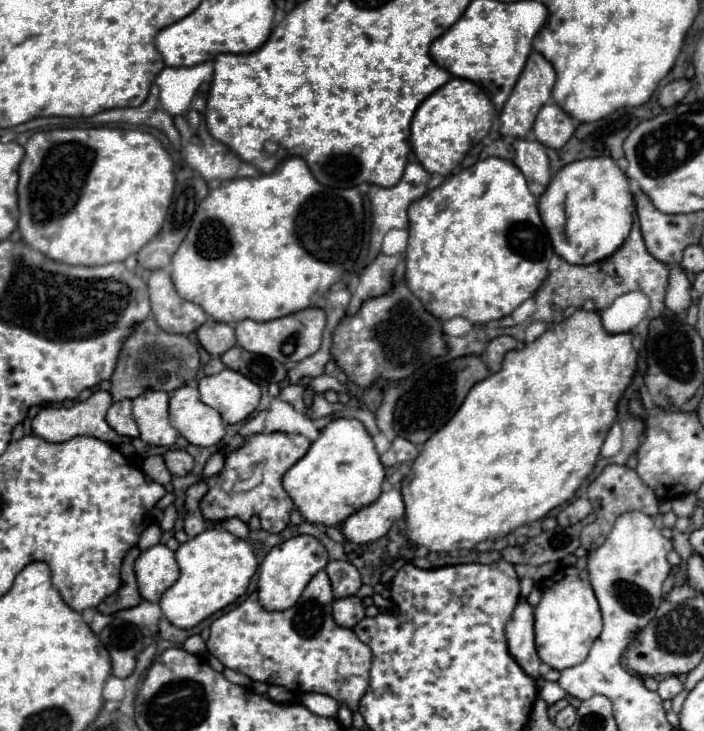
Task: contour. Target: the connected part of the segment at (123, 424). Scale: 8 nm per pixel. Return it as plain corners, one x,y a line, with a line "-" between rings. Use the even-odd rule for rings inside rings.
121,400
121,402
111,404
111,408
107,412
107,420
109,420
109,426
121,436
131,436
131,438
139,436
137,424
131,416
131,402
129,400

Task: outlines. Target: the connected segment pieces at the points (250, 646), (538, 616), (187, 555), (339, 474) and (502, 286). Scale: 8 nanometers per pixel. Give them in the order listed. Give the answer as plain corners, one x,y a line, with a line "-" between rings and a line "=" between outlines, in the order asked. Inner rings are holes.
325,570
317,572
295,608
269,612
259,604
257,592
211,624
207,650
225,666
249,676
253,682
277,684
291,692
317,692
347,704
353,712
369,688
371,650
349,628
335,624
331,604
335,596
=
567,566
543,580
543,596
533,614
537,654
541,662
555,670
565,670
581,664
587,658
593,640
601,634
601,612
589,584
587,570
579,570
575,566
=
211,528
187,540
179,546
175,556
181,574
177,582
165,590
159,606
163,616
173,626
183,630
197,626
207,616
215,614
217,610
223,610
225,606
233,604
239,596
243,596
247,592
251,576
257,570
257,558
251,546
223,528
=
335,418
319,432
319,438
311,442
307,454
287,470
283,488
305,520
339,526
345,516
377,500
383,480
385,468
365,426
355,418
=
487,158
487,160
473,164
471,168
461,170
459,174
449,176
441,186
433,188
423,198
415,200
409,206
407,216
409,216
409,244
407,244
407,252
405,252
405,268
407,268
405,270
405,284
421,300
425,310
431,312
439,320
447,320
447,318
455,318
455,316
461,316
461,318
469,320
471,324
487,324
487,322
493,322
493,320
501,320
501,318
509,316
527,298
531,298
547,276
547,264
553,256
553,246
551,246
549,234
547,234
547,230
541,222
541,216
539,216
539,210
537,210
537,198
529,192
527,180
525,180
525,176
521,176
521,170
509,160

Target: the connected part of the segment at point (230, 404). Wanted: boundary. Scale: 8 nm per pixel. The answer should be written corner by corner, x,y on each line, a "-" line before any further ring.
225,368
225,370
221,370
219,374
213,374
213,376
203,376
199,380
199,394
201,394
201,402
215,408
225,418
227,424
243,422
251,412
255,412
255,408
259,406
259,398
261,398
259,386
253,384
243,374
231,370
231,368

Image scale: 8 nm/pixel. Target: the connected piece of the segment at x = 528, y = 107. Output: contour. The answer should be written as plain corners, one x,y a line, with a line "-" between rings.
531,52
515,88
513,88
513,94
509,96
509,100
505,102
503,106
503,112
501,112
501,134
503,136
513,136
513,138
525,138
525,134
533,128
533,122
535,122
535,116
539,112
539,108
549,102
551,98
551,90
553,90
553,84
555,84
555,70
553,66
539,54
539,52

